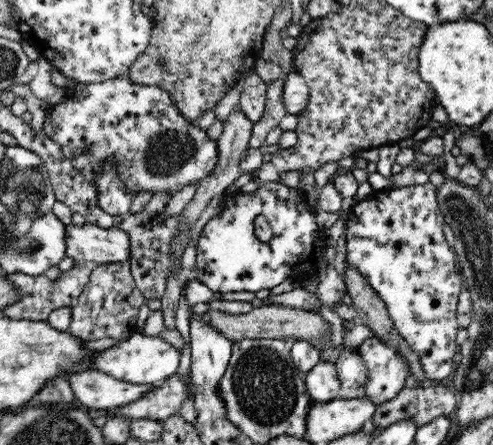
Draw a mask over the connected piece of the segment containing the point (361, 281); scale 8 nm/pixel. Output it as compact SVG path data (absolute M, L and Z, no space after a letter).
M348 264L344 271L344 281L348 295L352 298L352 305L358 313L364 327L369 327L376 338L386 342L388 346L396 346L402 358L410 366L410 375L422 381L425 375L417 353L403 340L399 331L394 327L384 300L380 298L370 282L358 272L358 268Z

